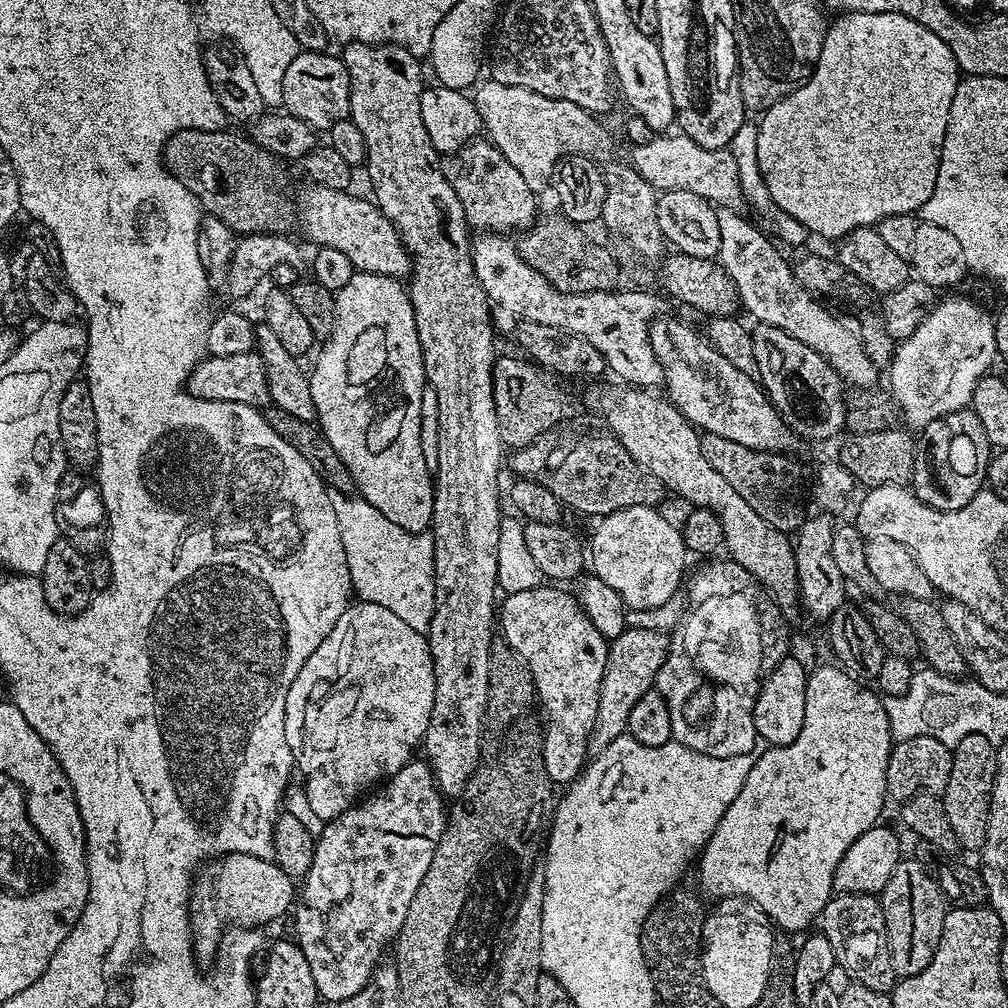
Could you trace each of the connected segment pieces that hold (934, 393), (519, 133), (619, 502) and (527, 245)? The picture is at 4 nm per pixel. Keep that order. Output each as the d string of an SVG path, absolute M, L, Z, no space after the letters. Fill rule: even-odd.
M952 296L949 300L941 299L932 313L925 318L922 326L910 334L910 338L899 341L895 345L890 358L888 380L892 383L890 395L896 402L897 409L913 424L911 427L922 430L930 422L950 414L954 410L962 410L972 403L975 386L983 376L989 375L992 359L997 359L996 322L993 313L987 312L980 304L967 300L964 296Z
M489 79L487 83L481 83L475 89L477 92L474 92L476 109L480 115L483 131L486 133L487 139L495 144L497 150L506 158L506 162L510 162L510 166L514 166L514 170L518 170L518 174L522 174L526 186L530 186L532 192L543 193L543 188L548 183L553 183L556 166L565 156L595 157L596 152L602 151L607 146L608 134L596 121L599 119L582 106L574 106L574 102L555 100L518 86L506 86L494 79Z
M584 414L555 424L511 456L517 477L540 483L553 492L565 509L573 508L584 516L603 518L626 507L656 506L666 495L660 480L638 466L628 452L622 452L622 446L610 438L610 431L606 440L584 434Z
M563 214L544 216L533 220L531 228L527 229L515 241L520 257L550 286L574 292L611 292L622 277L622 269L612 249L607 243L599 244L587 236L585 229L568 220ZM544 216L544 217L543 217ZM521 239L521 240L520 240Z

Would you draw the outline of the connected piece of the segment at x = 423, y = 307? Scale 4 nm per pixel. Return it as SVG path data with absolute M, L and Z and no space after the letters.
M349 44L343 49L342 59L346 70L350 74L350 119L354 126L361 131L364 139L364 154L368 176L372 179L372 192L374 203L377 208L390 218L394 230L400 235L400 241L404 243L404 249L410 257L410 281L407 285L408 295L412 297L412 309L414 310L414 322L418 326L418 342L422 346L422 362L424 363L424 378L427 387L434 390L438 398L438 466L434 469L434 510L432 511L432 617L426 633L430 654L434 664L434 710L430 710L430 722L426 726L426 734L422 741L422 756L427 764L432 767L432 777L436 780L436 786L445 797L455 798L466 786L468 779L474 775L477 768L481 767L482 757L479 752L480 727L483 722L483 714L486 710L487 678L490 671L491 648L494 641L494 621L498 616L498 534L500 533L500 492L496 489L496 483L500 480L500 455L506 452L500 442L498 434L498 416L494 410L494 394L492 393L492 363L496 360L498 349L496 340L492 337L492 320L488 317L490 301L482 290L478 278L474 274L472 265L472 242L473 237L468 236L470 225L464 216L462 202L458 202L458 194L446 182L443 167L438 163L438 153L430 142L430 134L426 134L426 126L422 123L422 106L420 96L426 87L425 81L420 81L420 64L417 57L412 56L397 44Z

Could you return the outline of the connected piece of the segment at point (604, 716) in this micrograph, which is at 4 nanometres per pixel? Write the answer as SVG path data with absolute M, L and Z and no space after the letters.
M630 626L611 639L606 670L603 671L602 684L599 687L598 711L588 736L588 749L591 753L601 752L614 738L625 735L631 707L655 685L657 672L668 656L668 637L666 632Z

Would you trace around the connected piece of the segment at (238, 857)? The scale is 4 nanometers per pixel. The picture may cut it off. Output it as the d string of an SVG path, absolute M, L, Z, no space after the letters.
M247 850L221 855L205 863L203 868L195 877L188 898L192 951L200 962L215 958L216 947L219 944L221 947L229 926L261 926L260 924L268 924L287 912L289 915L298 896L297 885L280 867L271 859L251 856Z

